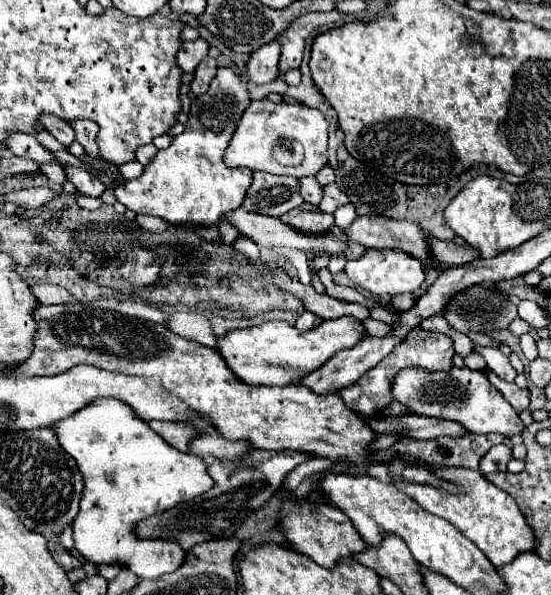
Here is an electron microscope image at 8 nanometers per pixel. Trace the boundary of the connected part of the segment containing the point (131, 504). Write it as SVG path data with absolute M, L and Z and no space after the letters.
M100 399L72 417L58 421L54 425L60 445L76 459L78 469L84 477L84 493L80 499L80 511L74 519L74 547L80 555L94 563L118 563L136 573L140 579L158 579L166 573L172 573L186 559L186 549L182 549L176 541L158 541L158 539L140 539L134 533L134 525L152 517L154 513L164 513L166 509L174 509L182 501L192 501L202 493L214 487L214 479L208 473L208 461L196 457L192 453L182 453L170 445L162 437L158 437L146 421L138 419L134 411L116 401L116 399Z

